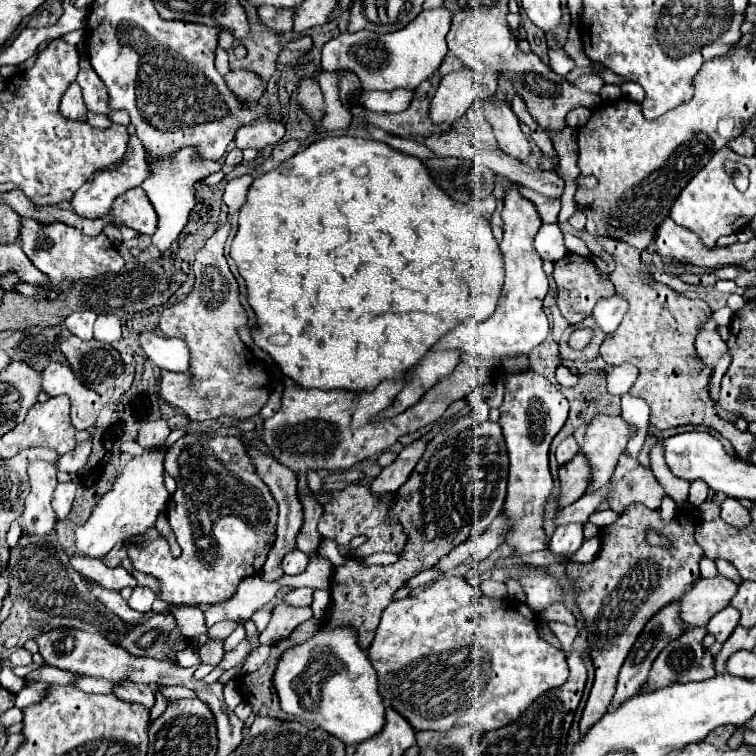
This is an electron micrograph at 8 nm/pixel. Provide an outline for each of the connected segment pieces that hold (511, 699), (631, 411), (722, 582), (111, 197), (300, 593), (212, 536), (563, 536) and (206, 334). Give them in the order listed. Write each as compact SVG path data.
M439 577L435 583L431 583L429 587L425 587L423 591L415 593L415 595L409 595L401 601L393 601L389 607L385 607L383 611L383 617L381 617L381 623L377 627L377 633L375 633L375 639L371 643L371 647L367 649L369 653L369 659L377 671L377 679L379 679L379 695L383 697L383 703L391 709L395 709L397 713L401 713L401 717L405 717L405 721L409 721L409 725L415 729L415 731L449 731L459 725L473 725L475 731L495 731L495 729L501 729L509 723L513 723L543 691L547 689L553 689L553 687L561 687L565 681L567 681L567 675L569 675L569 667L567 667L567 655L541 641L537 637L537 615L525 605L525 603L519 603L519 601L511 601L511 599L489 599L489 597L483 597L479 589L471 587L465 577Z
M623 395L621 397L621 417L625 419L631 427L632 435L629 445L627 445L627 455L631 459L639 457L639 451L643 447L643 441L649 430L649 407L645 405L645 401L631 397L631 395Z
M715 575L711 579L697 579L691 591L681 599L681 619L695 627L707 625L707 621L729 605L733 595L739 591L739 585L727 577Z
M131 137L129 141L129 151L127 151L127 157L121 165L117 165L117 169L103 169L101 173L95 173L73 197L73 207L79 215L83 217L91 217L91 219L97 219L97 217L103 217L109 213L111 209L111 203L123 195L127 189L133 189L133 187L139 187L145 179L149 177L149 155L145 151L145 147L141 145L139 137Z
M303 587L303 589L291 589L289 593L283 595L283 603L291 605L291 607L303 607L303 605L311 605L313 599L313 589Z
M187 433L185 437L181 437L179 441L175 441L175 443L169 447L169 451L165 453L165 471L177 481L177 491L169 497L167 517L169 517L169 523L171 523L171 527L173 527L173 531L175 531L175 535L177 535L177 541L179 541L183 553L181 553L181 557L175 559L175 557L169 553L167 539L165 539L165 537L157 537L155 541L149 541L145 547L141 547L141 545L135 547L135 545L131 545L131 547L127 549L127 555L131 557L133 567L135 567L137 571L149 573L149 575L153 575L153 577L157 577L157 579L161 581L161 595L159 595L159 597L165 599L165 601L169 601L169 603L219 603L219 601L227 601L227 599L233 597L233 593L235 593L235 589L237 589L237 585L239 585L241 579L251 577L251 575L257 575L257 573L261 571L261 567L263 567L263 563L265 563L265 559L267 559L267 553L269 553L269 549L273 547L273 541L271 541L271 539L275 537L275 525L277 525L277 501L275 501L275 497L269 493L269 487L263 483L263 479L257 475L257 469L253 467L253 459L249 457L245 445L243 445L237 437L209 437L209 435L205 435L205 433Z
M583 523L559 525L549 539L549 549L557 555L569 555L581 547L583 541Z
M223 223L213 237L195 253L195 287L173 307L165 309L159 329L165 337L181 337L191 349L191 371L173 373L161 370L160 396L169 404L185 411L191 421L207 421L213 417L233 417L245 421L255 417L267 403L273 377L269 369L239 339L237 329L247 327L249 319L239 303L239 285L223 255L223 245L231 231L231 223Z

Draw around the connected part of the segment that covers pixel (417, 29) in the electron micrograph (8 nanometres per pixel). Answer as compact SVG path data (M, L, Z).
M445 7L421 11L415 21L397 33L373 33L357 31L343 33L331 39L323 47L321 67L323 71L347 69L355 73L365 91L395 91L395 89L417 89L419 83L429 79L447 55L447 33L453 21L453 13Z

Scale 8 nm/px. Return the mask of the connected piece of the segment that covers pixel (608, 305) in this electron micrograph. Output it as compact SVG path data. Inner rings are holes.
M613 295L613 297L601 299L597 303L597 307L593 309L593 317L595 317L599 329L605 335L609 335L619 327L621 319L625 315L625 309L627 309L627 301L623 297L619 297L619 295Z

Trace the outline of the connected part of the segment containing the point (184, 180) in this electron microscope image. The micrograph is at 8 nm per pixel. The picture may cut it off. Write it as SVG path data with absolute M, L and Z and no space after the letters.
M181 149L181 153L177 153L177 161L171 161L171 163L151 159L151 177L141 187L145 189L145 193L149 193L149 201L153 201L153 207L157 209L157 215L159 215L159 225L157 225L157 233L153 235L153 245L165 251L179 237L195 205L193 185L219 169L221 165L217 161L195 161L193 149Z

